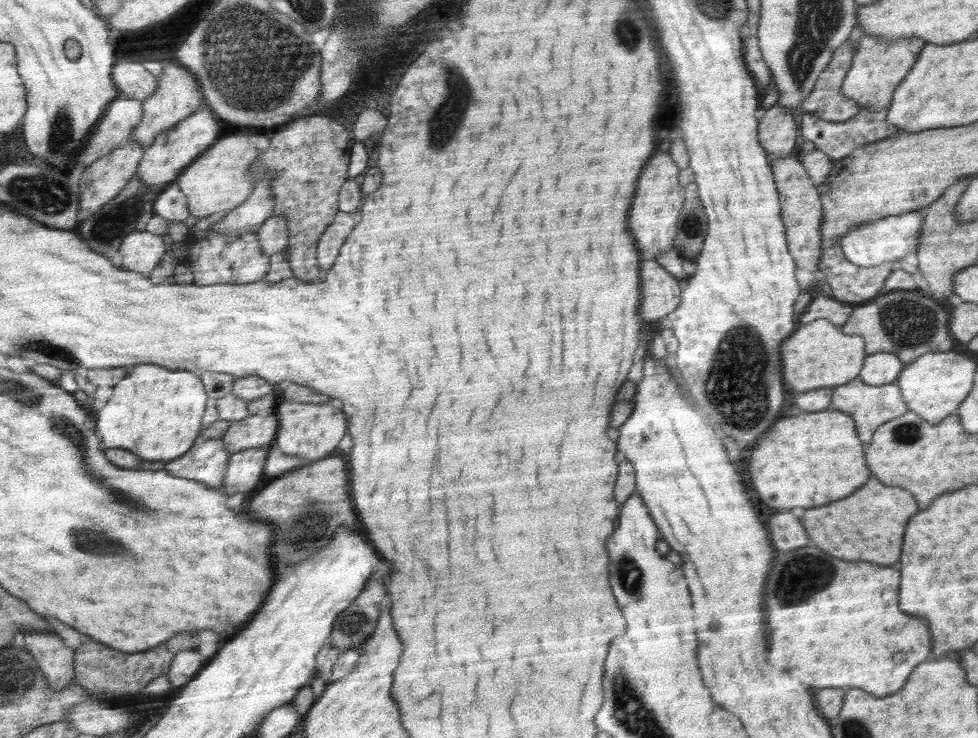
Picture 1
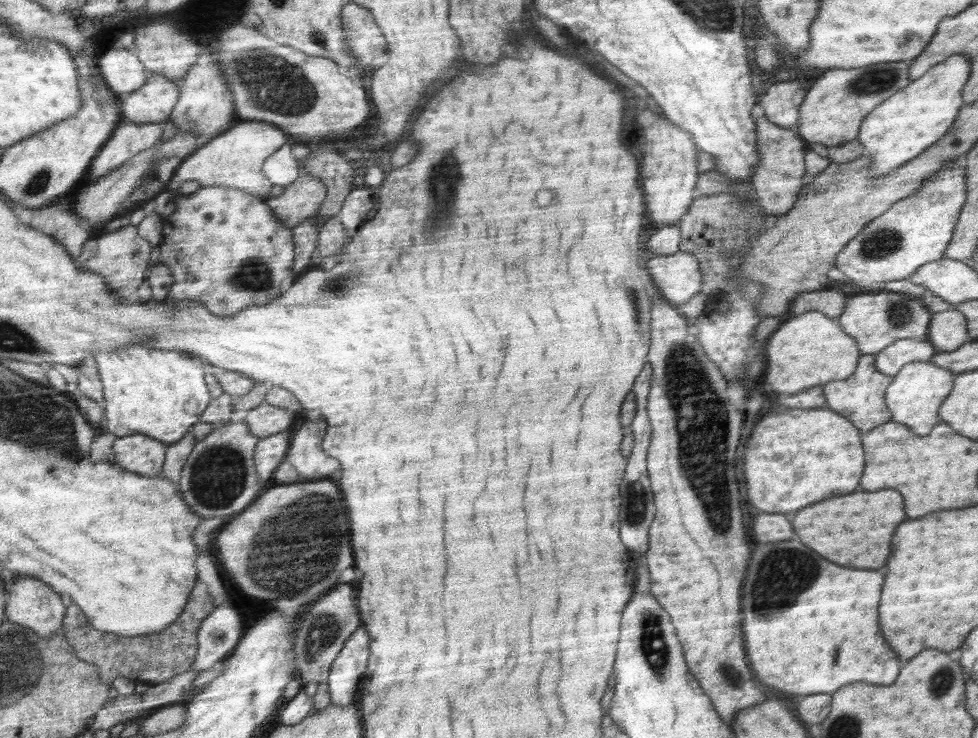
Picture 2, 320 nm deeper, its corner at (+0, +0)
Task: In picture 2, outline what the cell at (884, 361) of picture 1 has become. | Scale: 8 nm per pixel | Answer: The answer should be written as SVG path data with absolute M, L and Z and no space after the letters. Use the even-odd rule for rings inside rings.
M903 338L876 353L874 358L877 369L893 377L903 366L931 361L935 352L935 346L924 339Z

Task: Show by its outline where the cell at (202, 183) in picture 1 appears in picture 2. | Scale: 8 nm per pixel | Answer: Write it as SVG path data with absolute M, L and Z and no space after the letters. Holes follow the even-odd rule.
M242 120L227 133L220 134L210 142L186 156L176 169L175 176L167 182L166 192L179 193L179 188L186 180L197 180L202 187L229 186L238 187L248 194L260 198L270 193L272 182L264 174L263 165L271 154L286 145L286 134L276 125L264 121Z

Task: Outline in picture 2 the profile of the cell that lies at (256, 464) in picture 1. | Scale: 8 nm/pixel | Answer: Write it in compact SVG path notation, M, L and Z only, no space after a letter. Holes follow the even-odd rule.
M290 429L259 440L255 449L255 466L261 481L264 481L265 484L272 478L272 474L276 473L284 460L286 450L289 450L288 442L290 442Z

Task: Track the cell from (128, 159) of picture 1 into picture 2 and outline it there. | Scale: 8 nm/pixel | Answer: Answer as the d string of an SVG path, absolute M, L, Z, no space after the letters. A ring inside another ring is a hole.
M121 122L108 144L96 155L87 181L98 180L143 150L158 144L162 140L164 128L161 123Z

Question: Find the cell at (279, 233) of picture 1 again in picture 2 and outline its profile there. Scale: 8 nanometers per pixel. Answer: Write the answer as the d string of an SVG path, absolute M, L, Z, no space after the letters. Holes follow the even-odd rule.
M304 167L299 169L299 177L281 195L266 200L276 218L292 229L314 216L328 193L325 184L318 177L307 173Z

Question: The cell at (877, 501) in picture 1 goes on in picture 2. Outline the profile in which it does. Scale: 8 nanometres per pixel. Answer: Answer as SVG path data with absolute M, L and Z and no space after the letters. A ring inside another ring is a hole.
M878 490L878 492L856 492L840 498L832 498L828 502L820 502L816 506L808 506L808 510L798 510L792 526L796 536L812 546L818 554L824 554L830 562L852 568L880 568L886 564L890 556L892 536L906 520L904 500L896 490Z

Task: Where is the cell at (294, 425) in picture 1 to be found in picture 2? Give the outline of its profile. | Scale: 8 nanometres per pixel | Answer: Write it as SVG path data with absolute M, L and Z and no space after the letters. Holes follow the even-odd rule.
M323 418L316 421L306 421L302 422L298 429L296 430L295 438L291 442L291 448L289 448L288 461L291 465L300 473L303 481L318 480L320 478L329 478L336 472L340 470L339 462L336 458L332 458L323 449L323 438L327 434L327 421Z

